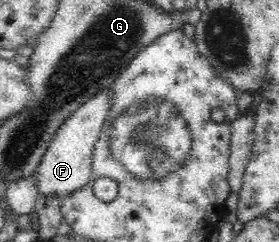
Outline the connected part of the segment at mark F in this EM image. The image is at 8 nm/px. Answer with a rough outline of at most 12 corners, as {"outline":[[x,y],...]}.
{"outline":[[113,87],[58,128],[35,170],[41,196],[62,200],[90,180]]}

